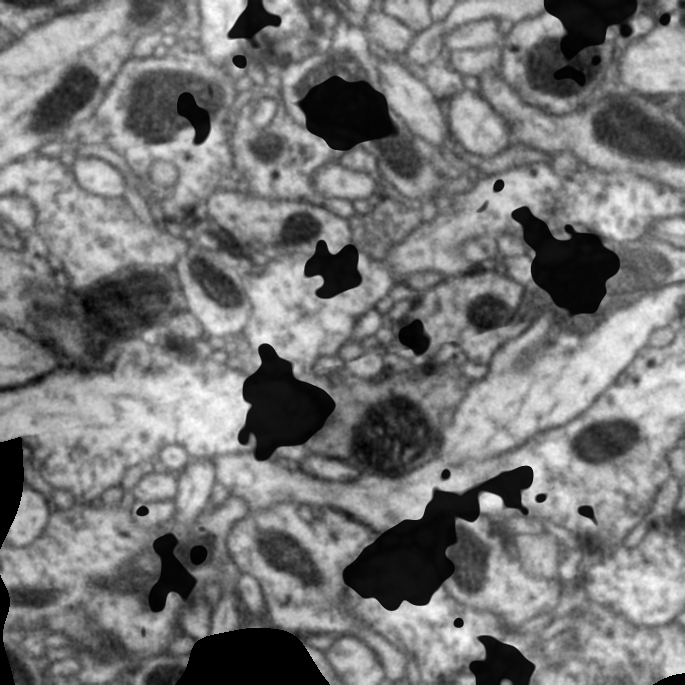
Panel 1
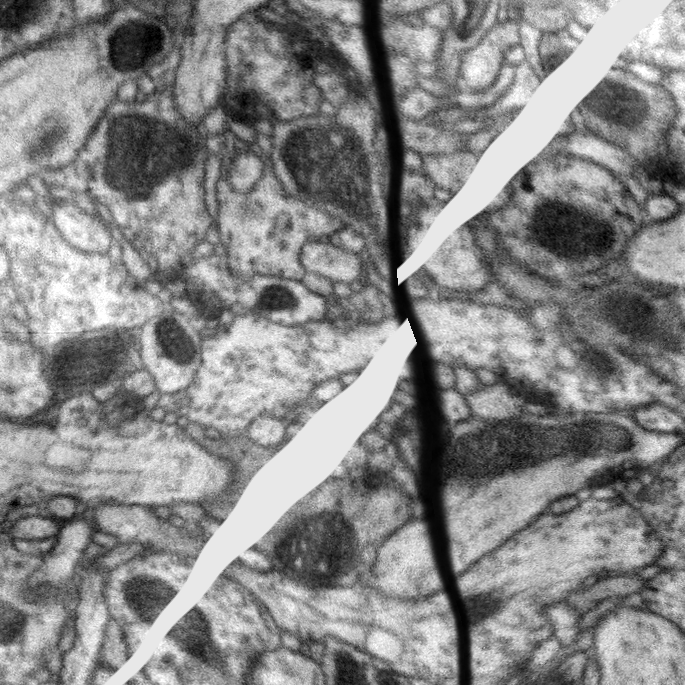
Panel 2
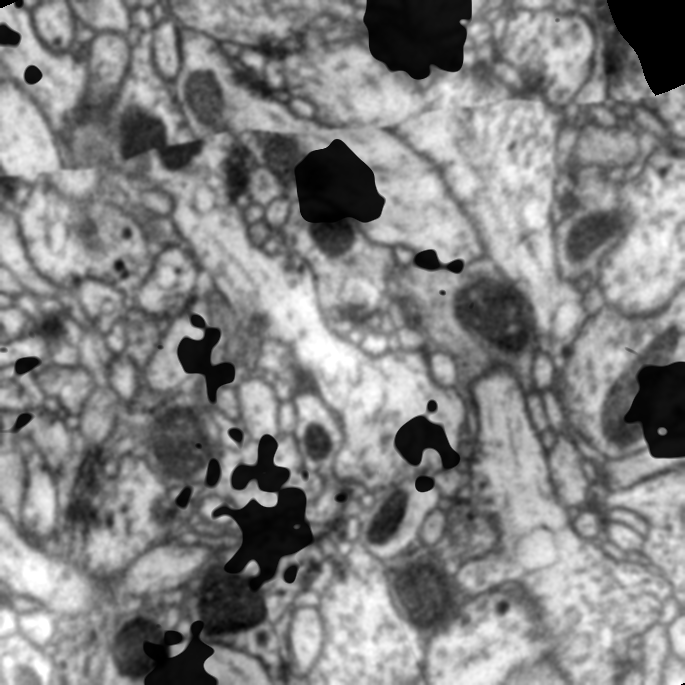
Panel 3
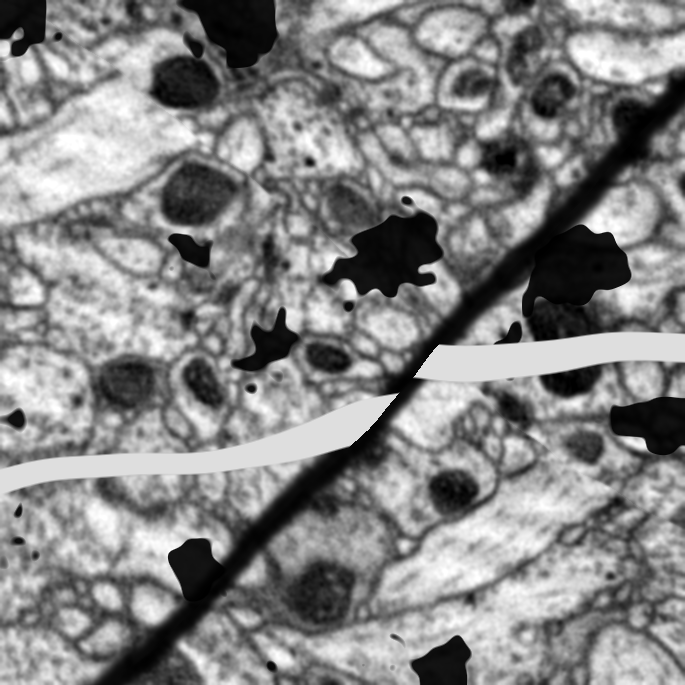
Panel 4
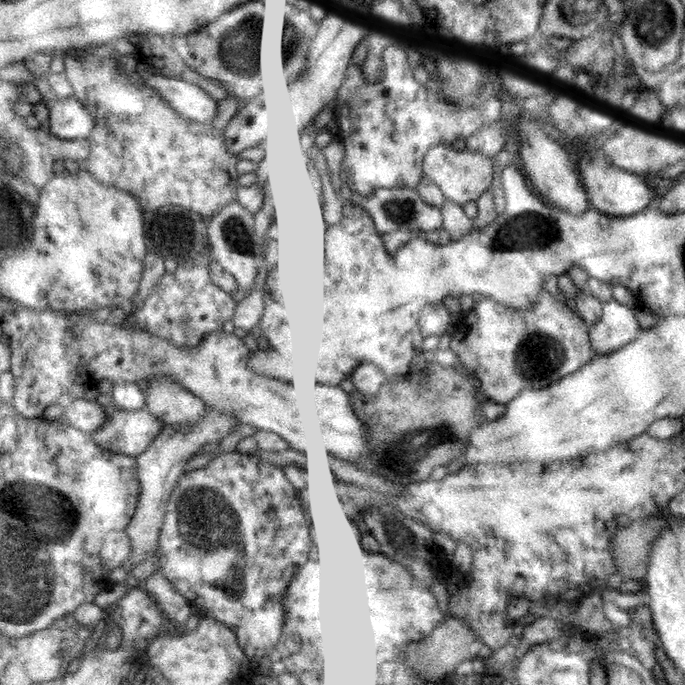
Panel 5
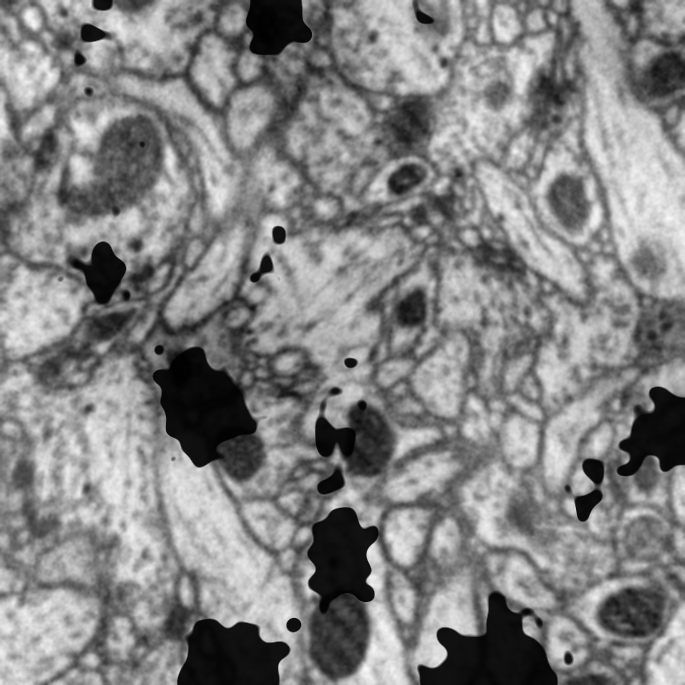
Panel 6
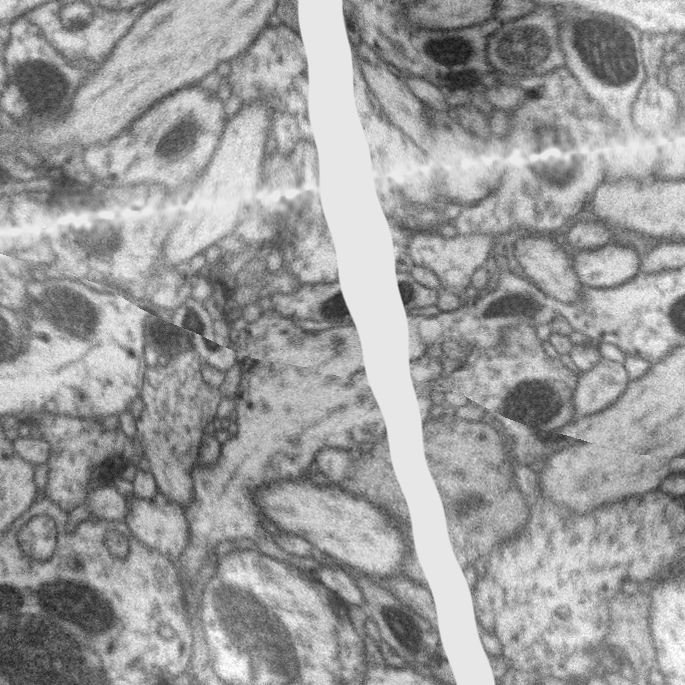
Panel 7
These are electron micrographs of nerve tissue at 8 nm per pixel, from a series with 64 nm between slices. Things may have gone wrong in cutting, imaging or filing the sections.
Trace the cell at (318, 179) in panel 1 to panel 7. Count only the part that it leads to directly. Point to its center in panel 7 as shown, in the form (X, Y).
(455, 261)

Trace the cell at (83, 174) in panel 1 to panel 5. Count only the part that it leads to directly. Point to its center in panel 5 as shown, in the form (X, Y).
(191, 101)

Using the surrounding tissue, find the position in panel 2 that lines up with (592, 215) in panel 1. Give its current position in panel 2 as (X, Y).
(551, 380)

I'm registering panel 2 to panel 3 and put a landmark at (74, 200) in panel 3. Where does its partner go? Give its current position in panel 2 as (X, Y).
(617, 239)

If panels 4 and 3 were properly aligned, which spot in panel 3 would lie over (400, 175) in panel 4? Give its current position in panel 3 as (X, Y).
(119, 407)

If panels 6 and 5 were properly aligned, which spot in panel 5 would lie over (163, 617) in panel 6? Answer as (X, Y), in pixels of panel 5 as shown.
(682, 454)

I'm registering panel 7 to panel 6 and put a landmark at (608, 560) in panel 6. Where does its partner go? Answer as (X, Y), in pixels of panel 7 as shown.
(554, 80)

